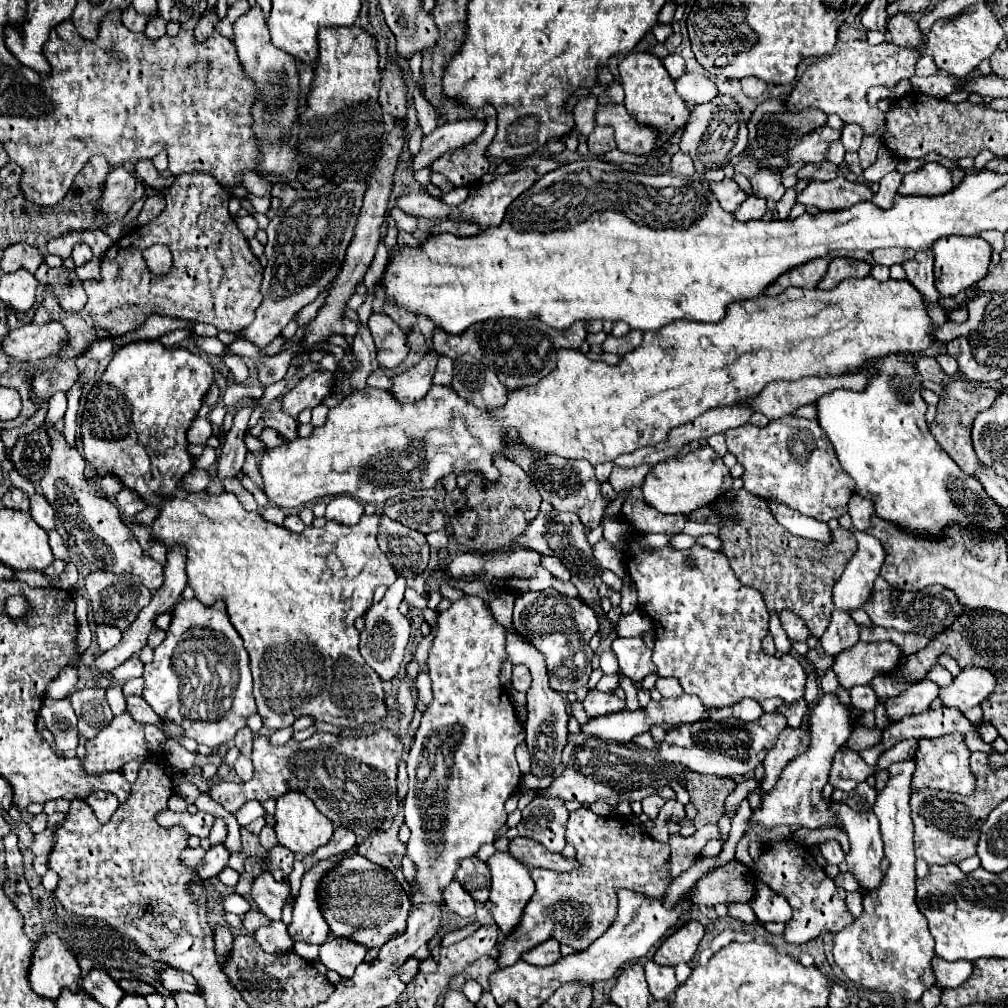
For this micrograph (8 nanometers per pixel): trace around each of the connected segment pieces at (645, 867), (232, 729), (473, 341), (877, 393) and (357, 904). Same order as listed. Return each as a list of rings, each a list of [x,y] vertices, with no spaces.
[[[579,808],[569,814],[567,842],[579,846],[577,858],[585,858],[581,860],[583,866],[565,874],[545,868],[531,870],[537,890],[523,910],[519,928],[497,944],[499,968],[515,964],[523,952],[549,938],[557,938],[575,950],[587,950],[587,946],[595,942],[617,916],[617,888],[643,892],[651,900],[665,894],[671,880],[667,874],[669,844],[653,840],[643,828],[635,828],[625,816],[597,816],[591,810]]]
[[[197,598],[181,600],[173,610],[173,618],[167,628],[165,642],[155,648],[153,662],[145,664],[143,680],[145,680],[143,698],[149,702],[149,706],[161,718],[175,720],[185,730],[185,736],[197,740],[199,744],[207,744],[211,748],[233,740],[235,732],[245,726],[247,718],[253,712],[257,712],[251,694],[253,682],[249,670],[249,656],[247,650],[243,648],[241,636],[235,632],[235,628],[229,622],[223,600],[215,602],[213,606],[201,604]]]
[[[501,318],[501,320],[487,320],[473,324],[467,328],[463,334],[451,336],[445,334],[443,330],[435,330],[433,334],[433,350],[437,348],[437,354],[457,358],[459,354],[471,354],[475,356],[483,366],[491,368],[497,378],[509,388],[521,388],[521,386],[531,386],[537,384],[541,378],[545,378],[553,368],[557,360],[557,350],[559,348],[579,348],[579,342],[583,342],[587,336],[585,324],[575,322],[571,328],[565,332],[549,328],[541,324],[539,320],[515,320],[515,318]]]
[[[895,352],[891,356],[881,356],[879,360],[869,360],[869,364],[859,370],[869,372],[867,386],[863,390],[833,390],[815,402],[817,422],[831,440],[841,468],[855,480],[855,492],[873,500],[879,518],[895,522],[919,536],[941,536],[941,530],[949,522],[1005,532],[1005,518],[999,506],[995,506],[993,500],[985,494],[979,480],[961,472],[961,468],[931,436],[925,420],[927,404],[921,398],[923,380],[917,374],[915,356],[911,352]]]
[[[359,854],[345,858],[323,878],[319,902],[331,934],[345,936],[365,948],[381,948],[387,940],[399,936],[399,932],[407,928],[411,908],[411,898],[405,894],[395,876]]]

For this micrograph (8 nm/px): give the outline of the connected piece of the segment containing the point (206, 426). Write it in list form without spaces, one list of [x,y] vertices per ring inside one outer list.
[[[195,418],[187,432],[187,438],[191,444],[205,444],[207,438],[211,436],[211,432],[213,432],[213,428],[207,418]]]

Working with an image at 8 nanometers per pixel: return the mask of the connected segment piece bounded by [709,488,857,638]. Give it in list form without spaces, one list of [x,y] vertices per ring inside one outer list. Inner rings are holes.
[[[729,488],[709,508],[721,516],[721,552],[729,558],[735,576],[745,586],[751,586],[763,594],[769,612],[795,612],[807,622],[811,636],[819,638],[831,622],[831,612],[835,608],[831,600],[833,580],[841,576],[845,564],[855,554],[855,534],[851,530],[837,528],[833,540],[827,544],[793,536],[775,520],[775,516],[771,516],[769,502],[747,492],[745,488]]]

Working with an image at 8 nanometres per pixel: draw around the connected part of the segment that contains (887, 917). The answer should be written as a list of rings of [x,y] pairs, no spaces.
[[[913,760],[895,762],[889,766],[889,782],[877,794],[873,812],[881,822],[885,858],[891,862],[879,888],[863,898],[863,914],[851,926],[835,934],[833,956],[837,966],[863,988],[899,994],[905,1000],[917,1002],[921,994],[935,986],[931,968],[933,940],[927,920],[915,904],[915,854],[913,854],[913,820],[909,808],[909,786],[915,770]]]

